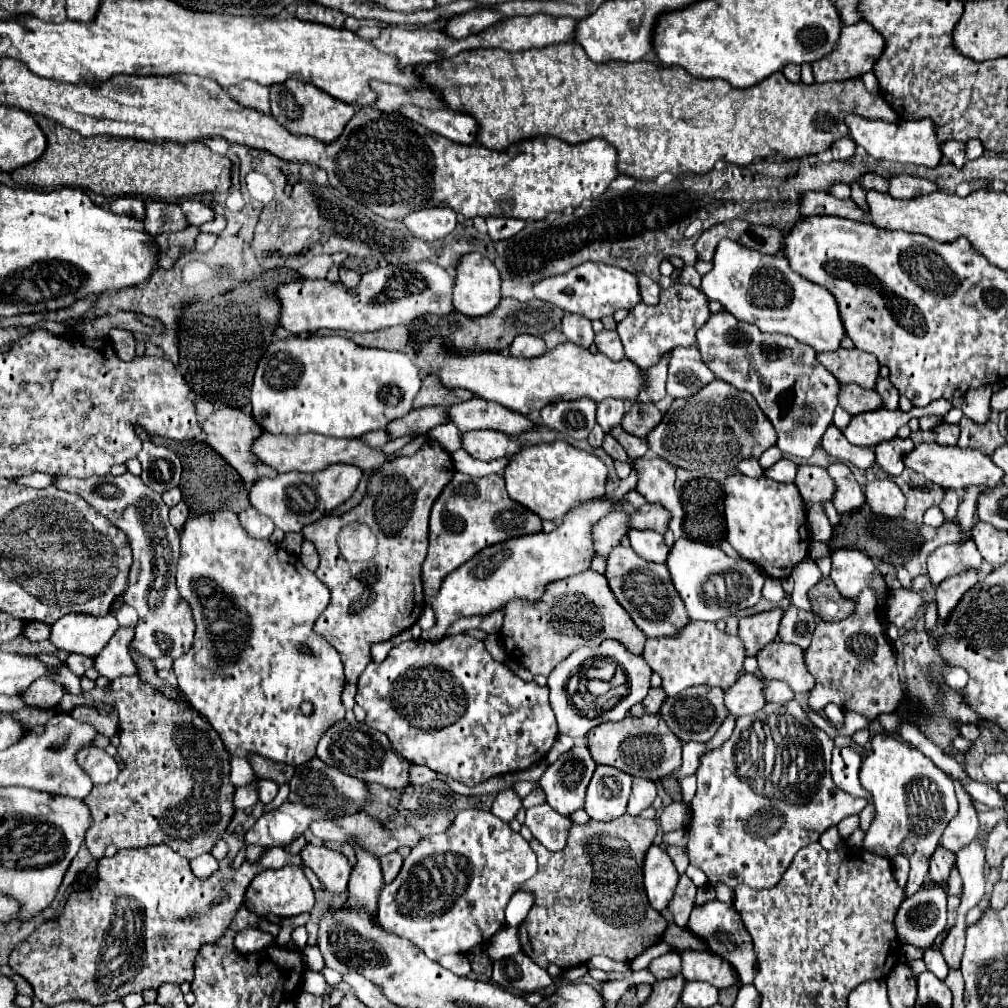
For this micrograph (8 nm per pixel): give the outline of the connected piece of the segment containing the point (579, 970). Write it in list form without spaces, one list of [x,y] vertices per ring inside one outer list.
[[[578,965],[578,967],[570,967],[570,969],[562,969],[562,977],[564,977],[566,981],[574,983],[574,981],[578,981],[580,977],[584,977],[586,971],[588,971],[586,965]]]

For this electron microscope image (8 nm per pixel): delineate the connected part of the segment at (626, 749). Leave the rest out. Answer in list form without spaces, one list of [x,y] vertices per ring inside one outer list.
[[[628,715],[618,723],[602,723],[588,733],[588,749],[598,765],[612,765],[632,777],[646,777],[650,781],[658,781],[682,765],[682,741],[668,729],[660,715]]]

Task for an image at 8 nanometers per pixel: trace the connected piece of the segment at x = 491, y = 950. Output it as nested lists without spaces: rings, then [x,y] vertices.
[[[510,926],[498,931],[487,945],[487,953],[492,961],[506,959],[520,952],[518,929]]]

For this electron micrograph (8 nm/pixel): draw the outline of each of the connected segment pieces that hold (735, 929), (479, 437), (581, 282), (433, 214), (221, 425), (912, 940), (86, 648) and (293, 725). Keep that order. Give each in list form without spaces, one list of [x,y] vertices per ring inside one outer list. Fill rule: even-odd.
[[[718,899],[708,901],[704,905],[696,905],[694,911],[690,913],[688,925],[686,925],[696,937],[704,939],[708,949],[720,957],[724,957],[736,971],[738,971],[738,979],[742,985],[748,985],[754,981],[756,975],[756,955],[752,949],[752,937],[746,931],[738,911],[734,909],[732,903],[722,903]]]
[[[468,431],[462,435],[464,449],[482,461],[492,461],[500,457],[510,457],[520,451],[518,439],[500,431]]]
[[[586,261],[586,263],[570,269],[568,273],[552,275],[552,277],[546,277],[546,279],[534,283],[532,293],[534,293],[534,297],[538,297],[542,301],[550,301],[550,303],[558,305],[560,309],[578,313],[590,321],[602,319],[606,315],[614,315],[614,311],[618,311],[618,309],[632,309],[636,303],[642,301],[640,291],[638,291],[638,281],[632,273],[628,273],[620,267],[614,267],[614,265],[594,263],[594,261]]]
[[[430,207],[410,213],[404,219],[408,231],[422,241],[436,241],[450,235],[456,227],[456,213],[446,207]]]
[[[226,407],[226,409],[220,409],[216,413],[212,413],[206,423],[204,423],[204,433],[206,433],[206,443],[216,451],[220,453],[238,473],[240,477],[252,485],[258,477],[276,477],[278,473],[268,467],[266,463],[262,463],[258,457],[254,457],[254,453],[250,453],[250,445],[262,435],[262,427],[258,425],[258,421],[252,417],[252,413],[246,413],[242,409],[236,409],[236,407]]]
[[[938,885],[932,887],[920,887],[918,893],[912,897],[906,897],[898,915],[896,915],[896,931],[898,937],[902,937],[902,943],[916,945],[916,947],[928,947],[936,935],[946,927],[946,891]]]
[[[68,613],[52,625],[50,641],[68,653],[82,653],[96,657],[110,637],[116,633],[118,621],[112,613],[92,617],[86,613]]]
[[[220,511],[220,513],[212,513],[212,515],[194,515],[186,521],[184,529],[180,531],[180,541],[182,541],[182,549],[180,549],[180,561],[178,561],[178,591],[182,593],[182,597],[186,597],[186,601],[190,603],[192,607],[192,613],[194,613],[194,621],[196,621],[196,637],[194,637],[194,645],[192,649],[174,661],[172,669],[176,673],[176,679],[178,679],[178,689],[180,693],[186,697],[186,701],[200,713],[208,719],[208,723],[216,729],[216,733],[222,737],[222,743],[226,747],[226,751],[232,755],[232,757],[242,757],[242,759],[248,759],[250,755],[262,755],[274,763],[286,763],[286,765],[294,765],[294,767],[300,767],[300,765],[306,765],[314,759],[316,755],[316,745],[318,741],[322,739],[322,735],[330,729],[330,725],[338,723],[344,719],[346,715],[346,707],[342,705],[342,689],[344,689],[344,665],[342,665],[342,659],[340,659],[340,653],[326,641],[322,639],[320,635],[314,633],[314,623],[316,619],[322,615],[322,611],[330,605],[330,589],[318,581],[316,573],[308,571],[300,557],[294,555],[294,553],[288,553],[284,547],[280,545],[272,545],[270,541],[260,541],[260,539],[254,539],[250,537],[240,521],[238,521],[238,515],[232,513],[232,511]],[[302,647],[308,647],[310,653],[300,653]],[[302,701],[310,701],[314,703],[316,707],[316,713],[306,717],[300,713],[300,703]]]

